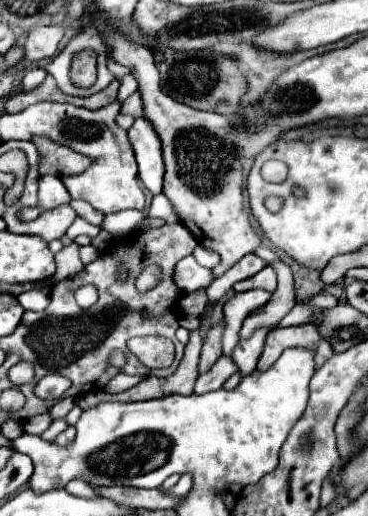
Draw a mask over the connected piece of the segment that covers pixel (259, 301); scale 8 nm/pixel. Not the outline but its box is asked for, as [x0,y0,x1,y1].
[222,290,270,356]

